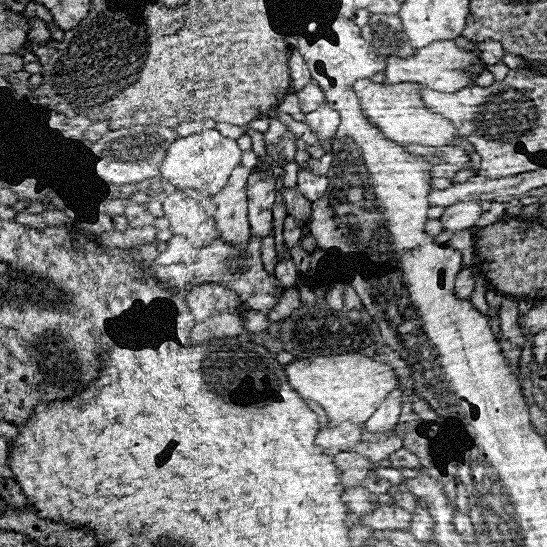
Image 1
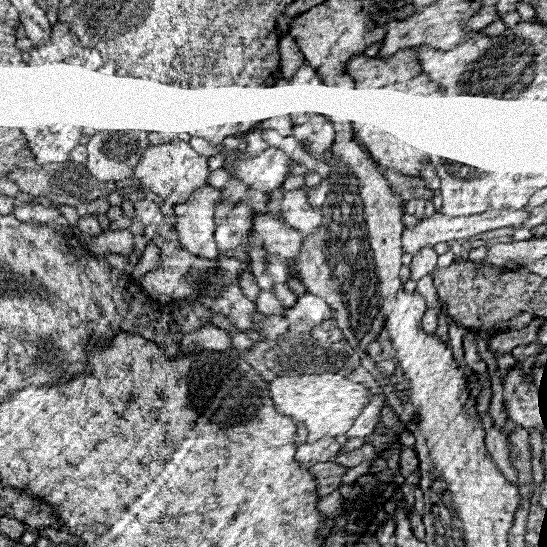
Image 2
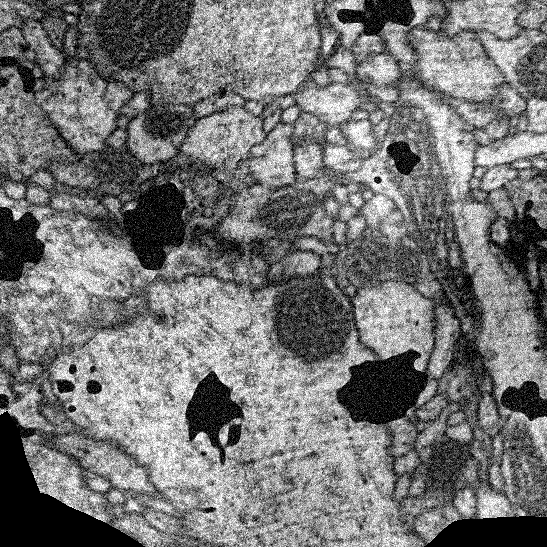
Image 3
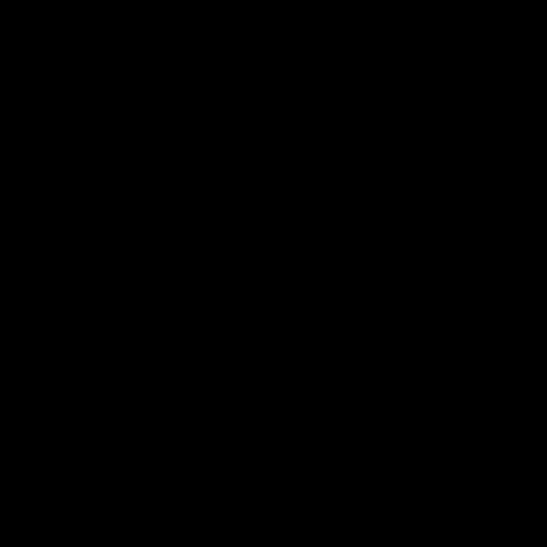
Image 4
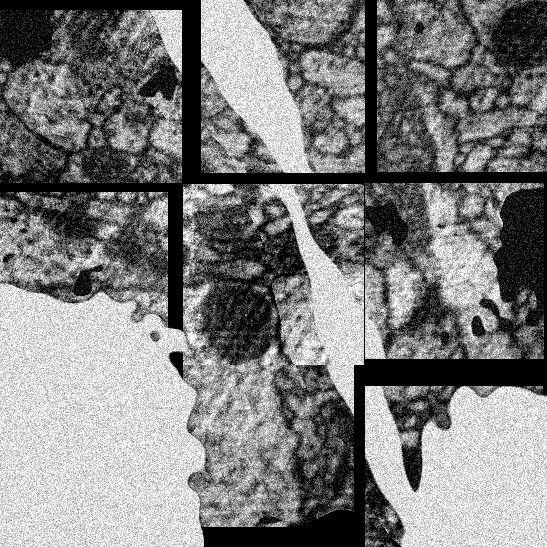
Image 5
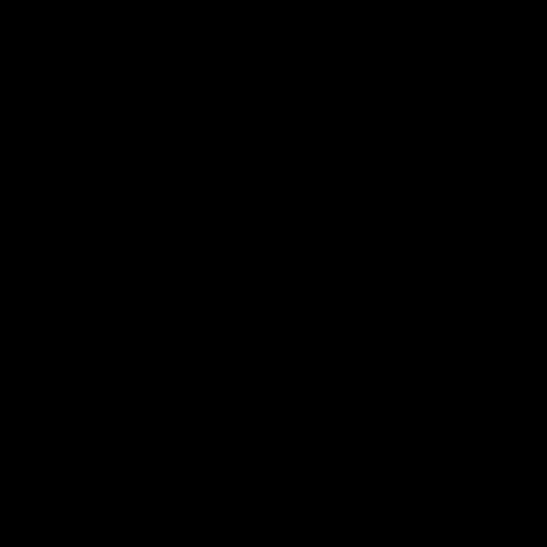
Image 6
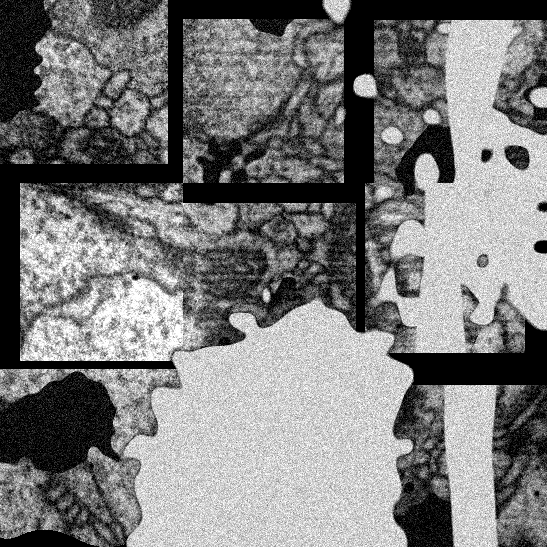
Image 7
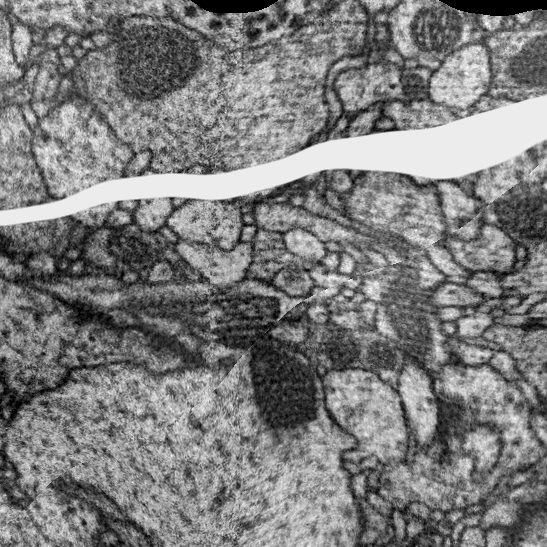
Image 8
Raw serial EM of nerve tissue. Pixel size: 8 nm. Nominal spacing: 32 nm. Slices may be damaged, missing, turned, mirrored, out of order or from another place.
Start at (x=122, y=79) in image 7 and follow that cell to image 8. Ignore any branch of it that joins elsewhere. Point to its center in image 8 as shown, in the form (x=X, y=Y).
(x=141, y=162)

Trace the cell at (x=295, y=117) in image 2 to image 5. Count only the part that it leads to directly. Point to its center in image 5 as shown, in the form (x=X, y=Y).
(x=382, y=12)

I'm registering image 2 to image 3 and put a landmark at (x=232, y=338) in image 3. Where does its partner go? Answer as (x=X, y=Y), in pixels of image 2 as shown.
(x=149, y=397)

